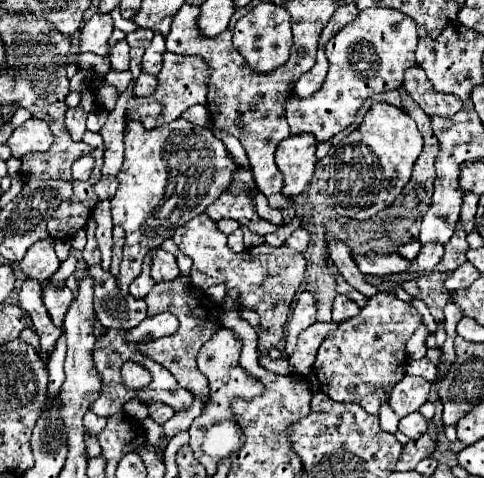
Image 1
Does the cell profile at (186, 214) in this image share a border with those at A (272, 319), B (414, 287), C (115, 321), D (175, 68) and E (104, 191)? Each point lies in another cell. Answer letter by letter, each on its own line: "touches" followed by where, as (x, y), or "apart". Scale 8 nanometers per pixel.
A: touches (186, 221)
B: apart
C: touches (120, 288)
D: touches (155, 127)
E: touches (117, 187)

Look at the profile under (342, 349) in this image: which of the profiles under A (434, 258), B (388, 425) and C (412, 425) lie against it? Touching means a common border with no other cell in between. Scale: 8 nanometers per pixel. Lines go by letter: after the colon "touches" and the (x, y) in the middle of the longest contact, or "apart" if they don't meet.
A: apart
B: touches (380, 406)
C: apart

